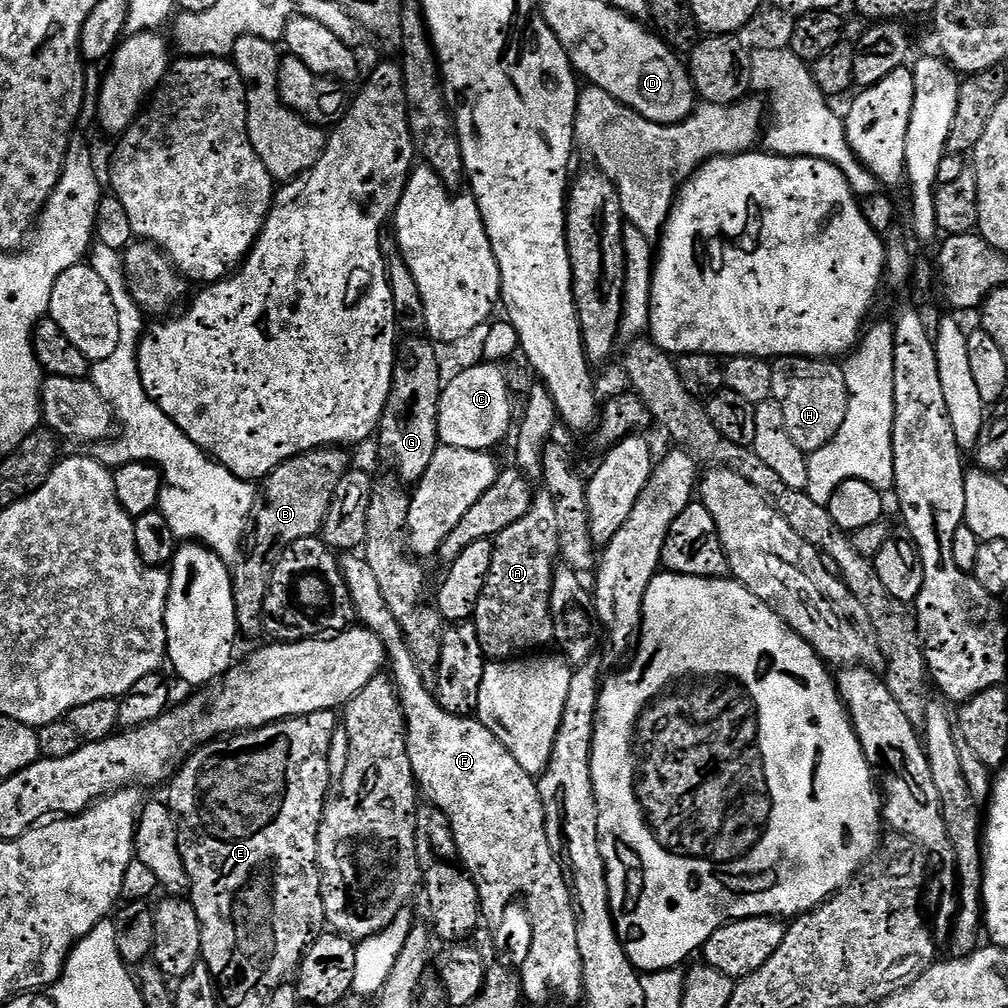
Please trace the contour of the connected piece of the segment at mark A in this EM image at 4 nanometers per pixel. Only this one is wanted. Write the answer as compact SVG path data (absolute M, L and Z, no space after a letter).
M547 494L537 495L514 526L495 537L488 581L478 598L474 623L478 642L489 661L511 660L533 650L544 650L555 638L549 616L552 575L560 556L557 513Z

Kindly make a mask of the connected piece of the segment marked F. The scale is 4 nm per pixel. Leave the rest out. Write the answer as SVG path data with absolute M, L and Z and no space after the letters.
M352 552L343 553L339 561L359 623L370 629L384 646L388 670L403 710L404 735L408 737L408 757L415 783L423 799L448 820L447 826L452 832L455 851L460 851L459 863L476 883L483 919L488 919L492 926L499 924L506 906L522 898L535 925L529 957L518 969L523 995L536 1004L546 1003L551 996L579 1001L584 994L584 975L582 954L578 954L576 908L572 905L572 892L560 869L557 853L548 841L548 831L544 825L544 803L540 797L537 777L526 774L526 770L514 762L514 754L510 754L510 750L506 750L506 746L502 746L502 742L498 742L498 738L494 738L494 734L490 734L490 730L486 730L486 726L482 726L479 720L472 716L450 714L437 703L435 693L429 685L426 686L427 679L419 670L398 622L386 606L368 562Z

